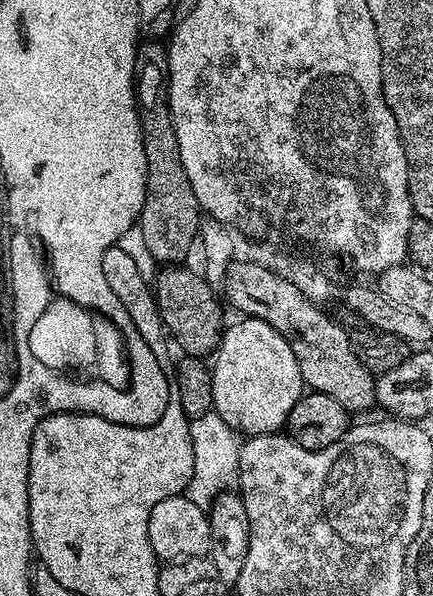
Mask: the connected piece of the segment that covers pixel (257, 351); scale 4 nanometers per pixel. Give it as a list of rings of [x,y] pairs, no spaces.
[[[239,318],[232,328],[230,325],[224,331],[223,339],[220,340],[213,356],[211,381],[215,403],[213,411],[221,418],[225,418],[225,422],[233,431],[247,438],[278,433],[286,425],[287,415],[291,413],[295,403],[305,394],[303,375],[287,339],[277,334],[273,326],[250,318]]]

